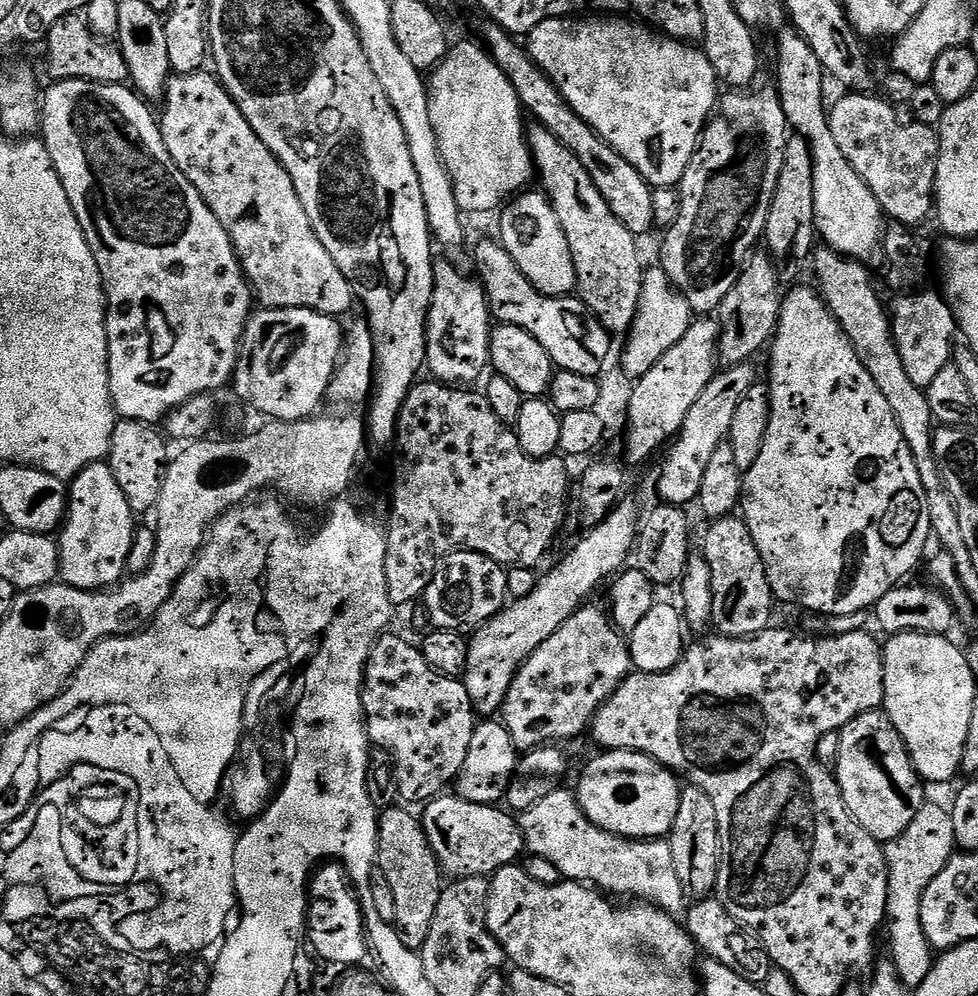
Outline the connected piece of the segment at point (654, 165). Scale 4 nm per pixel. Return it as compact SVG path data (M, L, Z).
M616 14L547 20L528 33L526 47L532 61L556 81L556 87L574 114L578 114L578 118L590 125L610 147L618 150L618 154L622 154L622 158L642 174L647 184L651 184L653 189L675 189L679 185L710 117L718 108L716 71L703 50L665 36L647 23Z

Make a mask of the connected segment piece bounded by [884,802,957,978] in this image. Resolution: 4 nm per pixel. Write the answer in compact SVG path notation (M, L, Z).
M925 803L922 810L898 834L898 838L884 844L884 857L888 863L888 918L886 932L892 935L890 959L901 978L924 977L932 969L934 950L922 930L922 900L927 887L942 874L957 851L952 813L940 804Z

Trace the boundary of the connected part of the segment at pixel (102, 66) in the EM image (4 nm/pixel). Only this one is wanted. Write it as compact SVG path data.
M83 15L58 18L48 31L48 72L53 81L89 80L95 84L124 84L128 80L126 58L119 43L96 35Z

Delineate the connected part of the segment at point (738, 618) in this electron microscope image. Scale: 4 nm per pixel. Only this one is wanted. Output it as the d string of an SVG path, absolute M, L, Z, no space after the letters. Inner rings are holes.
M739 515L724 516L707 526L702 551L712 575L712 624L721 636L739 640L755 638L773 623L774 597L762 554L758 554L758 546L754 544L748 524Z

